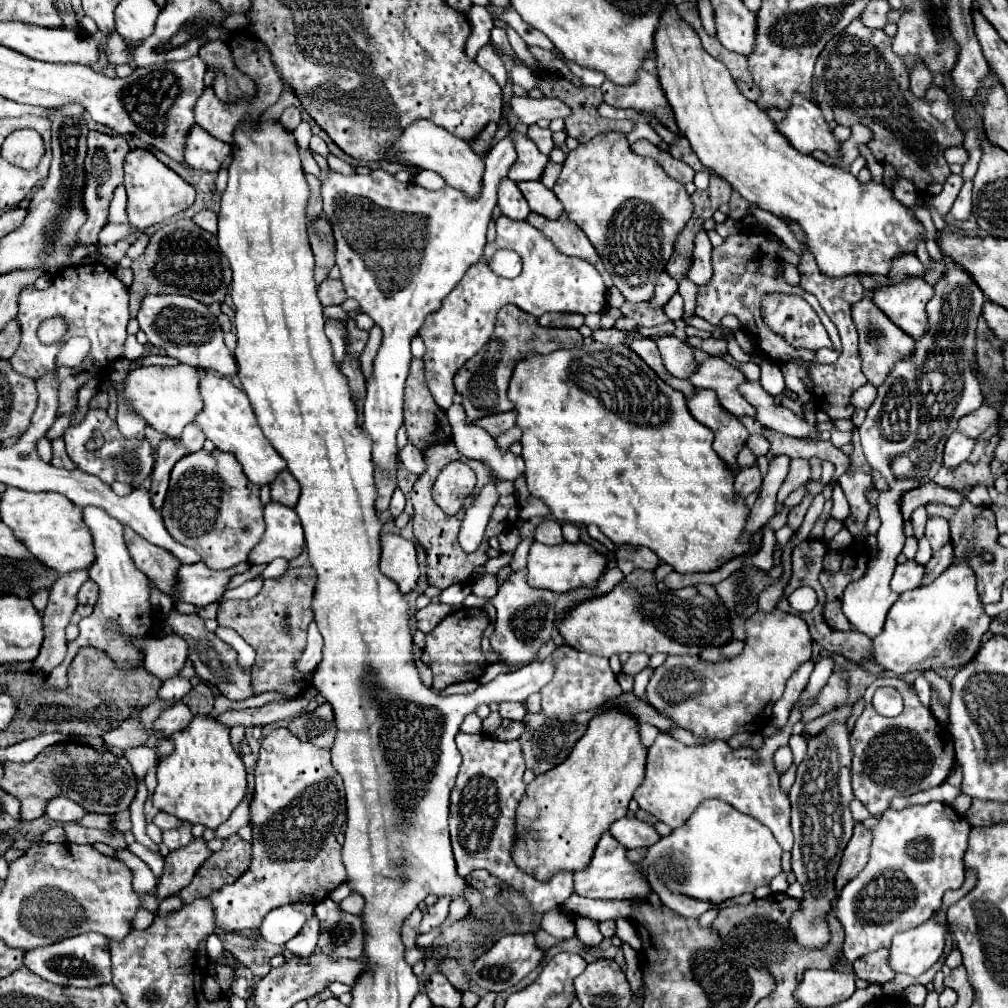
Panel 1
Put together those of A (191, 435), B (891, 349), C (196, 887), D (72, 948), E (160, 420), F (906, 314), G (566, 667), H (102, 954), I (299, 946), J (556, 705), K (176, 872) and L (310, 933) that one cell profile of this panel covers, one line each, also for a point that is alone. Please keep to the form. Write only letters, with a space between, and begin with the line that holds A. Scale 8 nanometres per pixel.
A
B
C
D H
E
F
G J
I L
K

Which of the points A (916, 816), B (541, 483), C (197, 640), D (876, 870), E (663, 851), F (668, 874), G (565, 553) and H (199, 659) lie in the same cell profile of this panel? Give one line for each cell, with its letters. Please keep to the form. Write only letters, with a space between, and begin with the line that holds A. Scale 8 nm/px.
A D
B
C H
E F
G

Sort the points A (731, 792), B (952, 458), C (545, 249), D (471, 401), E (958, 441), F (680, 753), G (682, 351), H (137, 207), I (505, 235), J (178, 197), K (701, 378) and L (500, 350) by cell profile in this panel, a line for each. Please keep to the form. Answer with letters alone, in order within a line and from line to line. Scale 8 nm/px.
A F
B E
C I
D L
G
H J
K

